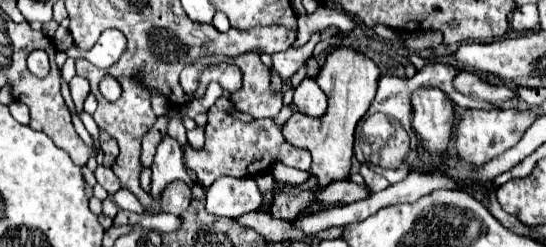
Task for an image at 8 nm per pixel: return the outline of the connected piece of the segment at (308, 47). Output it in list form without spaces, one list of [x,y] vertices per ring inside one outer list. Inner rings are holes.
[[[316,31],[306,45],[298,47],[298,49],[286,49],[282,53],[274,53],[272,55],[272,67],[278,71],[278,75],[284,81],[288,81],[304,65],[304,61],[308,57],[312,57],[312,51],[314,51],[314,47],[316,47],[318,41],[320,41],[320,33]]]

